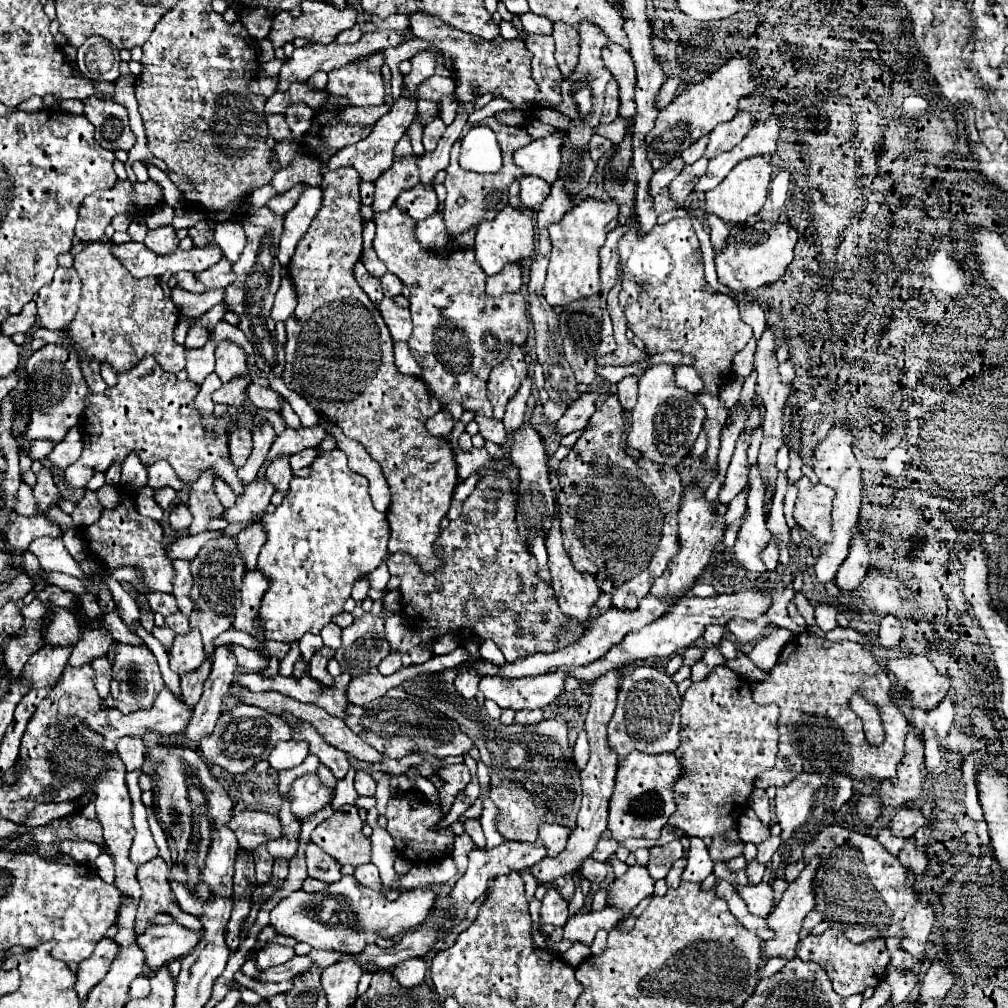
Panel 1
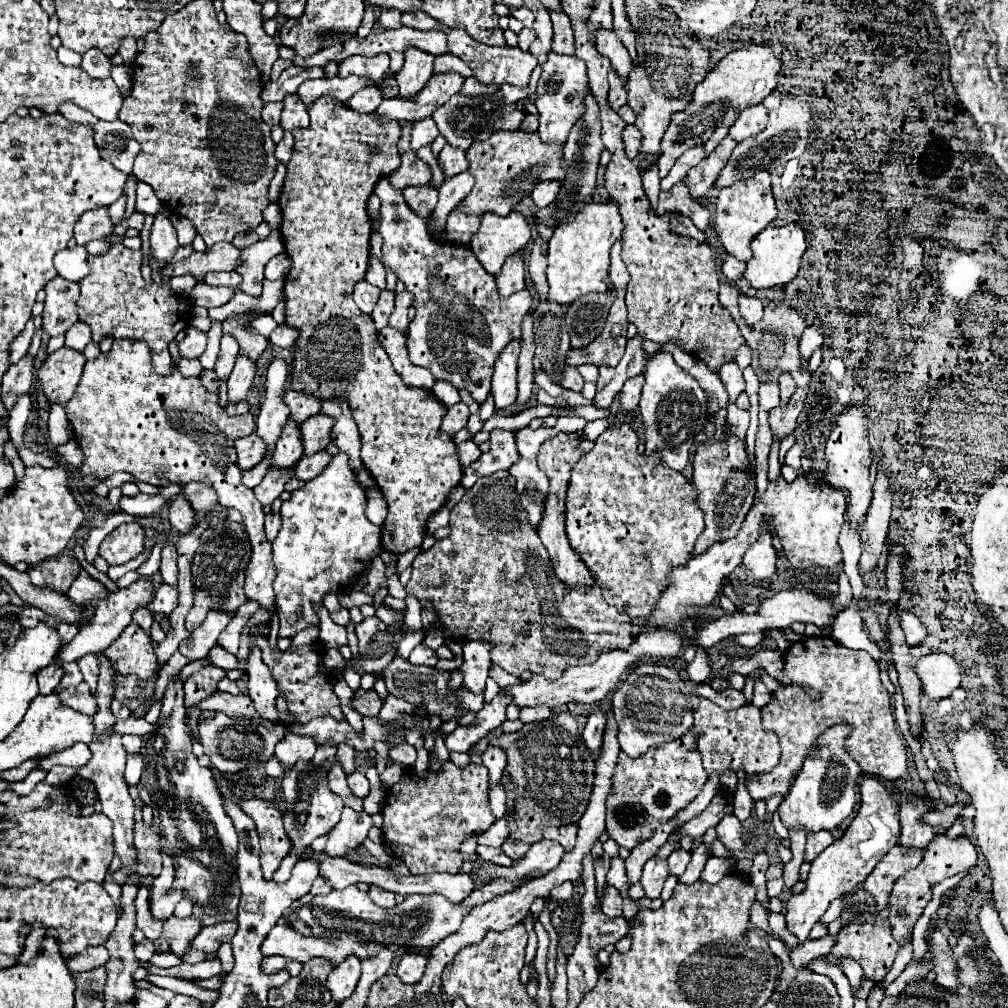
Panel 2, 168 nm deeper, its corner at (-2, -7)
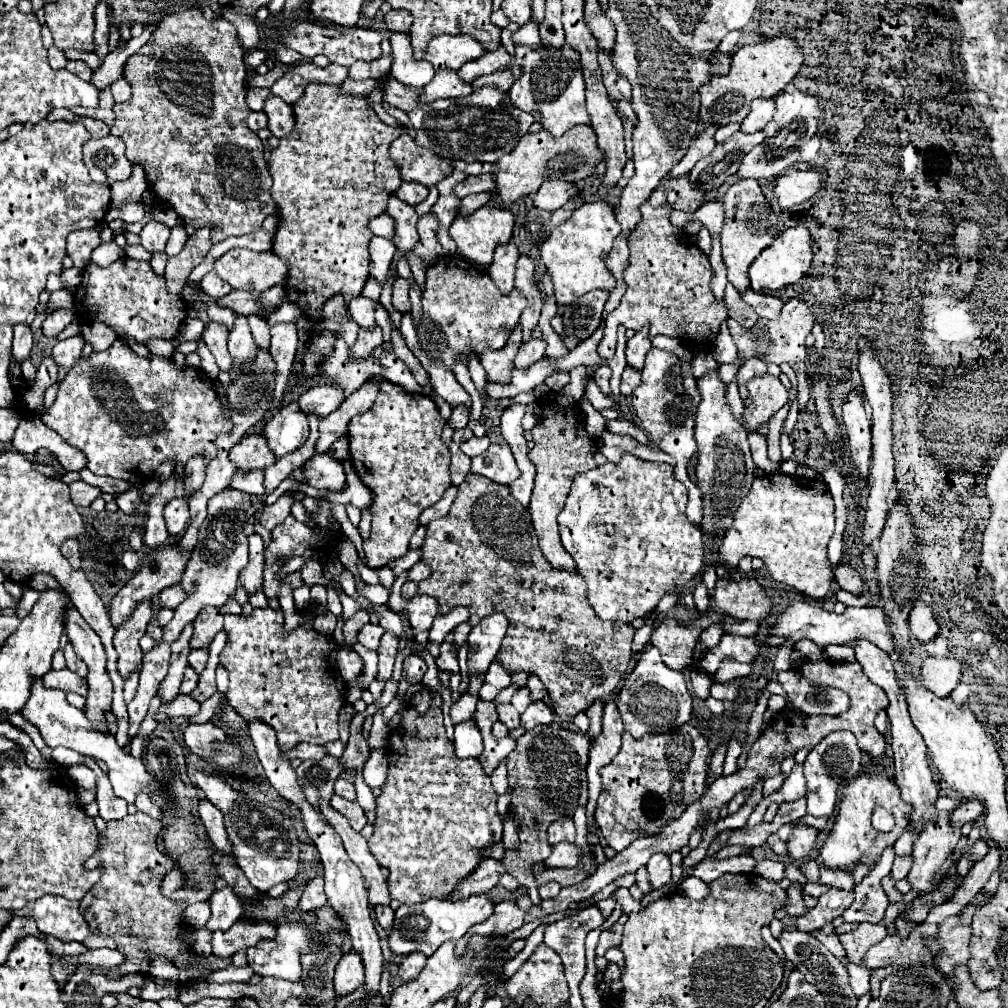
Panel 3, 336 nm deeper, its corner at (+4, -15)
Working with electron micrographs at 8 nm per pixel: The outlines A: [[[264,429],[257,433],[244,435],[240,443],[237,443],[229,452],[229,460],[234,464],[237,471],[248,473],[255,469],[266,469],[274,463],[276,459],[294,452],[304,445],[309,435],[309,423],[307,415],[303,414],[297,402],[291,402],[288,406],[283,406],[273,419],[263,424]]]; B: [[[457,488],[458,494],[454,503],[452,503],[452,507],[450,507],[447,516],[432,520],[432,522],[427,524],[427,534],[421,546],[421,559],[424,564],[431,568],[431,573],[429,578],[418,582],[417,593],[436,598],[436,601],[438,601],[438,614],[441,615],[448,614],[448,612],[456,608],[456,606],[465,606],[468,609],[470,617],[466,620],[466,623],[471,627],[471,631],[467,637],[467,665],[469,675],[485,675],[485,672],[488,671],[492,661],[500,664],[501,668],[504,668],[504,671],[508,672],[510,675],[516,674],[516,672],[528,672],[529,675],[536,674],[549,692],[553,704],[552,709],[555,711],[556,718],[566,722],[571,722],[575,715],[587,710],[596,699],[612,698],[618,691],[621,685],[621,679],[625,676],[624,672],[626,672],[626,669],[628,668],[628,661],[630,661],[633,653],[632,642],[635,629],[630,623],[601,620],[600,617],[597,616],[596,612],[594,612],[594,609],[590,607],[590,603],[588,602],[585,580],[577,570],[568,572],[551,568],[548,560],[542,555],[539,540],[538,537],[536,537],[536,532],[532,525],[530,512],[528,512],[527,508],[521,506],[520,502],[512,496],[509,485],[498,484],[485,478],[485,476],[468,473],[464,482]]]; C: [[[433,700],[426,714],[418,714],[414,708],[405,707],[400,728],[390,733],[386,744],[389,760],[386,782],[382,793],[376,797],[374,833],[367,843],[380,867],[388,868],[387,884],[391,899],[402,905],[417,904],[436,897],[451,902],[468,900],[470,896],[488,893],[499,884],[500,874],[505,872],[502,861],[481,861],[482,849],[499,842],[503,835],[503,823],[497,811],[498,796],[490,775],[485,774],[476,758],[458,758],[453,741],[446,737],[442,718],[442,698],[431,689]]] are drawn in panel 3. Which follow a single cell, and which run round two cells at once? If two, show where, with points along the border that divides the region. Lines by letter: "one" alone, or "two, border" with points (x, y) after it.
A: two, border (261, 431), (265, 442), (277, 458)
B: two, border (471, 627), (489, 613), (496, 611), (508, 620), (507, 628), (495, 653), (495, 660)
C: two, border (480, 860), (478, 865), (445, 898)

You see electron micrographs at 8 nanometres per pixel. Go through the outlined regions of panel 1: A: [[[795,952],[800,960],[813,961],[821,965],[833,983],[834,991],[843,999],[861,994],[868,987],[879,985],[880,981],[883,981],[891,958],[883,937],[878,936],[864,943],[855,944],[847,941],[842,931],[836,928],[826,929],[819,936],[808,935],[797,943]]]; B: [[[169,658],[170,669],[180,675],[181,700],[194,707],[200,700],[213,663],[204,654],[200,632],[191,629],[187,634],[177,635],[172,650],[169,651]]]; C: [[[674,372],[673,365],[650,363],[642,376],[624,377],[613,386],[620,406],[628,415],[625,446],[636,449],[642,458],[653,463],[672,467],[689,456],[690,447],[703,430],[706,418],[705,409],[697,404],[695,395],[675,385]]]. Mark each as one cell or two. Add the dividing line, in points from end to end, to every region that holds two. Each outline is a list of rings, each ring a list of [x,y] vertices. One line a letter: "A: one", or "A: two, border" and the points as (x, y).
A: one
B: two, border (206, 659), (193, 671), (185, 672), (180, 676)
C: two, border (639, 376), (636, 402), (628, 414)

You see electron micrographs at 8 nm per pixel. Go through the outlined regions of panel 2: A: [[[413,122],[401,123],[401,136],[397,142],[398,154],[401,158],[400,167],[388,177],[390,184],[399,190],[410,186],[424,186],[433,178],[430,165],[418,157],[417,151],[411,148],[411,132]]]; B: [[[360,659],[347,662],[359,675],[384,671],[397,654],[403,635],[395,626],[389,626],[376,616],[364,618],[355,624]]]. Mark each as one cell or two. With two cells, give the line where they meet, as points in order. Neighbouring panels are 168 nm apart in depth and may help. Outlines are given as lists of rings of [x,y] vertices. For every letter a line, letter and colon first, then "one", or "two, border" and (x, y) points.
A: one
B: one

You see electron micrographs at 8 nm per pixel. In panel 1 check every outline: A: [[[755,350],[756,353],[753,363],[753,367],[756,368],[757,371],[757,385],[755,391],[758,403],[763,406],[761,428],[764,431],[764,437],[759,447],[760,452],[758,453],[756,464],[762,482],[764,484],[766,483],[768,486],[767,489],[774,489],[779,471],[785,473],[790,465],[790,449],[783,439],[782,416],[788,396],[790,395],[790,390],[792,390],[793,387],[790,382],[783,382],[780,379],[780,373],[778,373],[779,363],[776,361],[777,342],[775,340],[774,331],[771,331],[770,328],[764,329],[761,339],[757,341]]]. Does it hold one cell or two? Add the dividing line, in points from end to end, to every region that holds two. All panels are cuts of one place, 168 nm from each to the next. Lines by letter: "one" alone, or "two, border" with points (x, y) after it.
A: two, border (784, 442), (775, 453), (775, 466), (779, 470)

